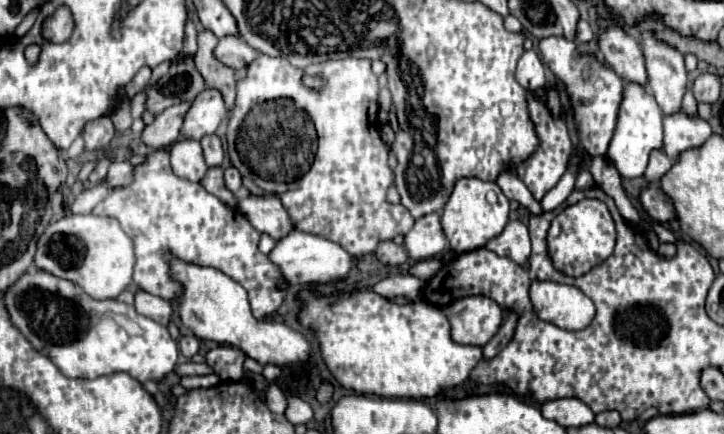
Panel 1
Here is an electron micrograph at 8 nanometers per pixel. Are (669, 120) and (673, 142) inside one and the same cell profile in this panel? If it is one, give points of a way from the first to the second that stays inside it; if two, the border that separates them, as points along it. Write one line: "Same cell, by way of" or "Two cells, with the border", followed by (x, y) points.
Same cell, by way of (673, 131)

